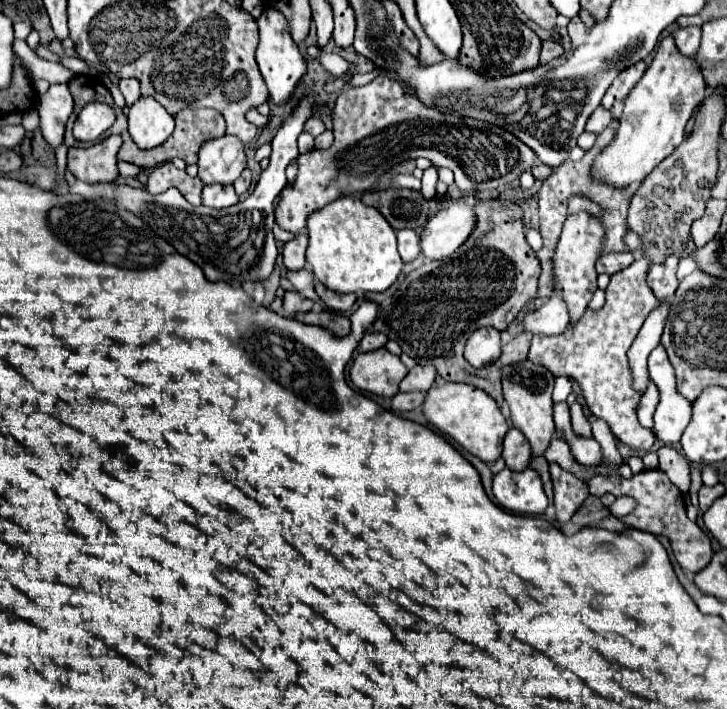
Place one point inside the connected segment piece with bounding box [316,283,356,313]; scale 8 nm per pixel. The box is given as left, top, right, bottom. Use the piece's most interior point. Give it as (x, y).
(341, 303)

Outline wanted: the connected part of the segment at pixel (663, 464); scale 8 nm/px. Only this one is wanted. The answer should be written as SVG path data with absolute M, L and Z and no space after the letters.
M660 447L658 449L660 469L668 475L668 479L686 495L690 487L690 465L684 455L680 455L674 447Z

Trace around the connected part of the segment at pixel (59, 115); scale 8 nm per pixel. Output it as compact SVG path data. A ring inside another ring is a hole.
M50 85L50 89L39 96L38 115L40 131L50 147L58 147L64 141L64 127L72 113L74 101L68 85Z

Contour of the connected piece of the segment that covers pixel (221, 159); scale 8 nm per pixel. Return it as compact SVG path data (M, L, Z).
M234 135L210 139L202 143L198 153L198 177L204 185L234 183L246 169L244 145Z

